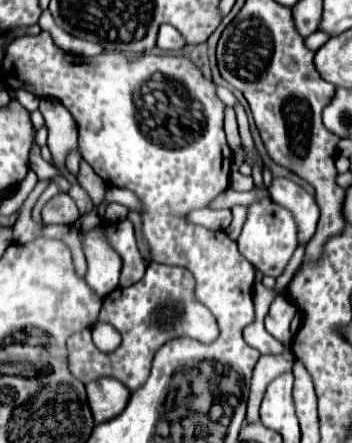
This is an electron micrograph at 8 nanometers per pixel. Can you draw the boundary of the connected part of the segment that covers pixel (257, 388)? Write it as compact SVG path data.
M286 350L280 356L262 356L256 362L254 368L254 376L252 376L252 388L250 388L250 398L248 398L248 414L246 414L246 422L258 422L258 408L262 402L262 396L266 392L266 386L278 378L284 372L292 372L294 358L292 352Z

